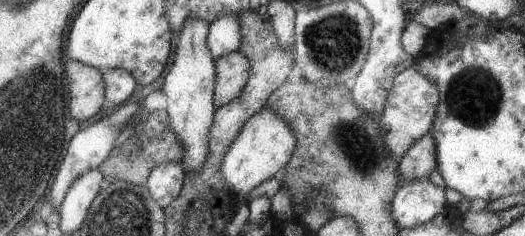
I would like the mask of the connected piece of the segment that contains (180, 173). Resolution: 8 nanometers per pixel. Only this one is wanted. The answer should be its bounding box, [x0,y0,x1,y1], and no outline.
[147,162,186,208]

